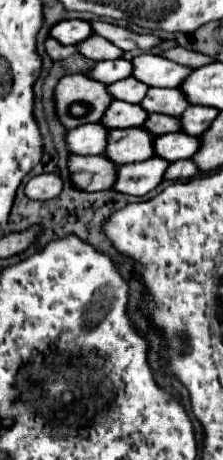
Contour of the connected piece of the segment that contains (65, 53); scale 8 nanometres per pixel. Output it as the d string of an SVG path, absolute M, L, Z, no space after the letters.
M47 38L45 40L45 52L47 56L57 62L57 60L63 60L63 58L69 58L71 54L75 54L75 46L59 46L57 42L53 42L53 38Z

